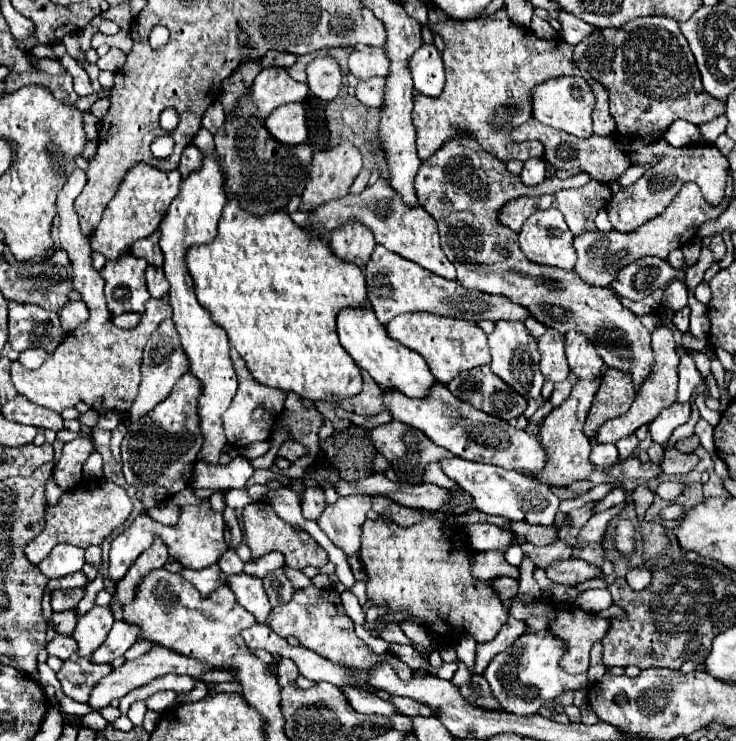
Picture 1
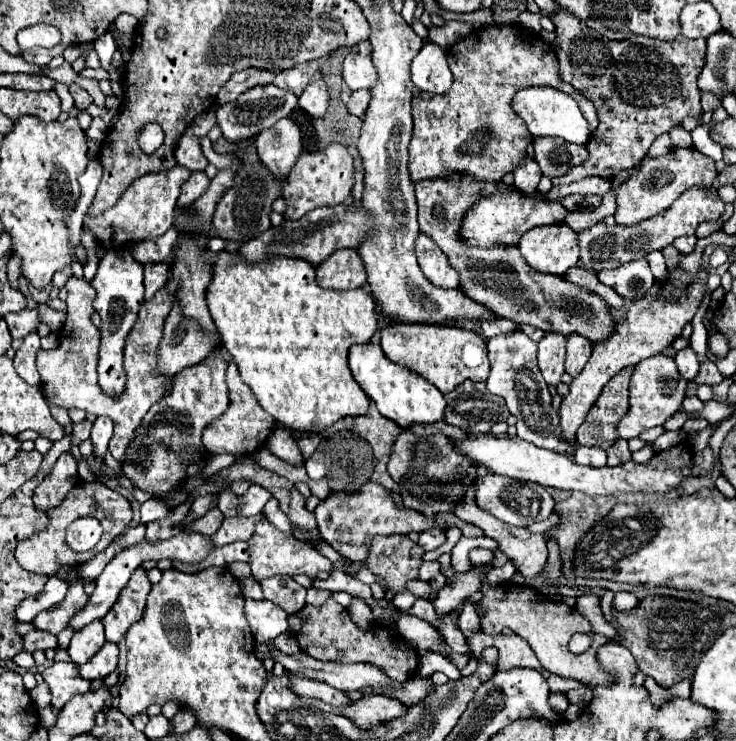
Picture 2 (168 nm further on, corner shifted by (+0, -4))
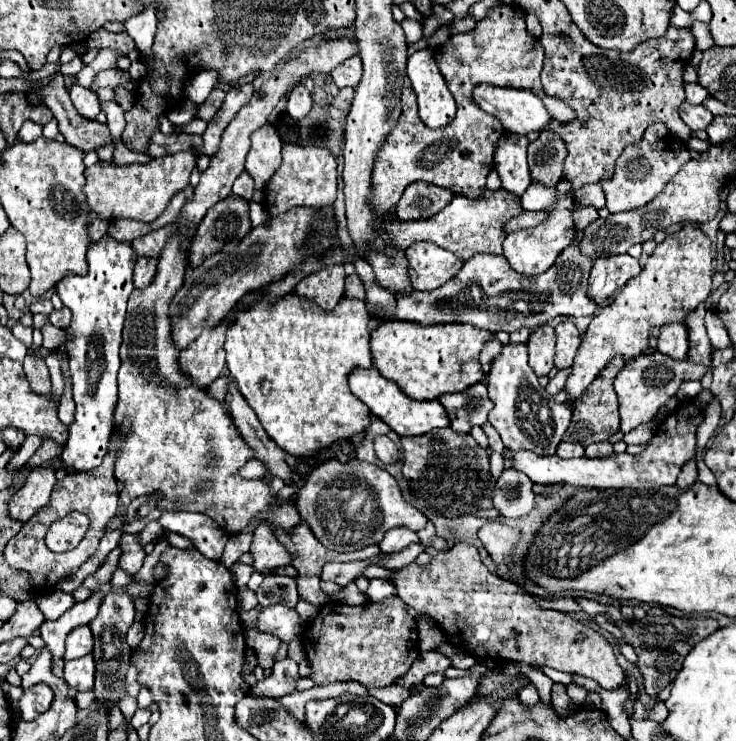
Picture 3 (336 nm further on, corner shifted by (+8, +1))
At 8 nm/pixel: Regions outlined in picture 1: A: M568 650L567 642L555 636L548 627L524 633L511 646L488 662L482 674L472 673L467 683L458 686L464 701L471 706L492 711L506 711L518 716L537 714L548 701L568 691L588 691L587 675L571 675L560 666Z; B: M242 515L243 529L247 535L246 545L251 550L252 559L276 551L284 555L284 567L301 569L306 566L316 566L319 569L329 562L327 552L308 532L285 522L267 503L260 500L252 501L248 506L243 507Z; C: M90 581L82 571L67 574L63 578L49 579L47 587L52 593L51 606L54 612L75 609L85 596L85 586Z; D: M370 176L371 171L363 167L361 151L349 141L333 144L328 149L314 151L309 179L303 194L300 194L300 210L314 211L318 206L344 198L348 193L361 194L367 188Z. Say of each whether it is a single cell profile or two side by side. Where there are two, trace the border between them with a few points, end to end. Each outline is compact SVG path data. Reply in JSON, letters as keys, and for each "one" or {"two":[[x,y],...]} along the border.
{"A":{"two":[[482,674],[490,687],[493,697],[503,710]]},"B":"one","C":{"two":[[84,588],[79,586],[58,588],[51,592]]},"D":{"two":[[363,169],[352,181],[348,192]]}}

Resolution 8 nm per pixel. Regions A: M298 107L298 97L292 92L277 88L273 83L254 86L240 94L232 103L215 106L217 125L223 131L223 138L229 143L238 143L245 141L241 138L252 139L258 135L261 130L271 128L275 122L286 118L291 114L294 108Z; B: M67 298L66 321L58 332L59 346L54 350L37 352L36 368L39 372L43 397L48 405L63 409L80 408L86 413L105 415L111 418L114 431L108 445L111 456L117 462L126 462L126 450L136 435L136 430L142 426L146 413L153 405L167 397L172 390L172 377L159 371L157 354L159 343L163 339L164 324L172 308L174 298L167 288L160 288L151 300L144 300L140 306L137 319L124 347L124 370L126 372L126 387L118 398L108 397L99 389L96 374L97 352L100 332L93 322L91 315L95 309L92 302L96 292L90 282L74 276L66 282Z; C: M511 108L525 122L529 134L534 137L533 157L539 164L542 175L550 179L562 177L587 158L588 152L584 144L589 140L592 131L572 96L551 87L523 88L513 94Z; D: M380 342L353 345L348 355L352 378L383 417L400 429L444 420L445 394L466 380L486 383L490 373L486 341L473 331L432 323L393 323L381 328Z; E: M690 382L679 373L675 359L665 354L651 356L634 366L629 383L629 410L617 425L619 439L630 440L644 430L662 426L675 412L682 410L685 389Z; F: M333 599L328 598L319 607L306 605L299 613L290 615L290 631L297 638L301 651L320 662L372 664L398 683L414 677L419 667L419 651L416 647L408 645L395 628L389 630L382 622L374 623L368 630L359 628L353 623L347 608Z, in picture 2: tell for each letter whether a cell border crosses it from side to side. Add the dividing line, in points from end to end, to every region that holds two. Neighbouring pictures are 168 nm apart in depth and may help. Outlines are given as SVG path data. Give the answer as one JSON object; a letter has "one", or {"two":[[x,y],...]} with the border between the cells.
{"A":"one","B":"one","C":{"two":[[534,138],[537,136],[558,136],[583,145]]},"D":{"two":[[380,342],[382,351],[393,362],[405,366],[424,377],[444,394]]},"E":"one","F":"one"}

